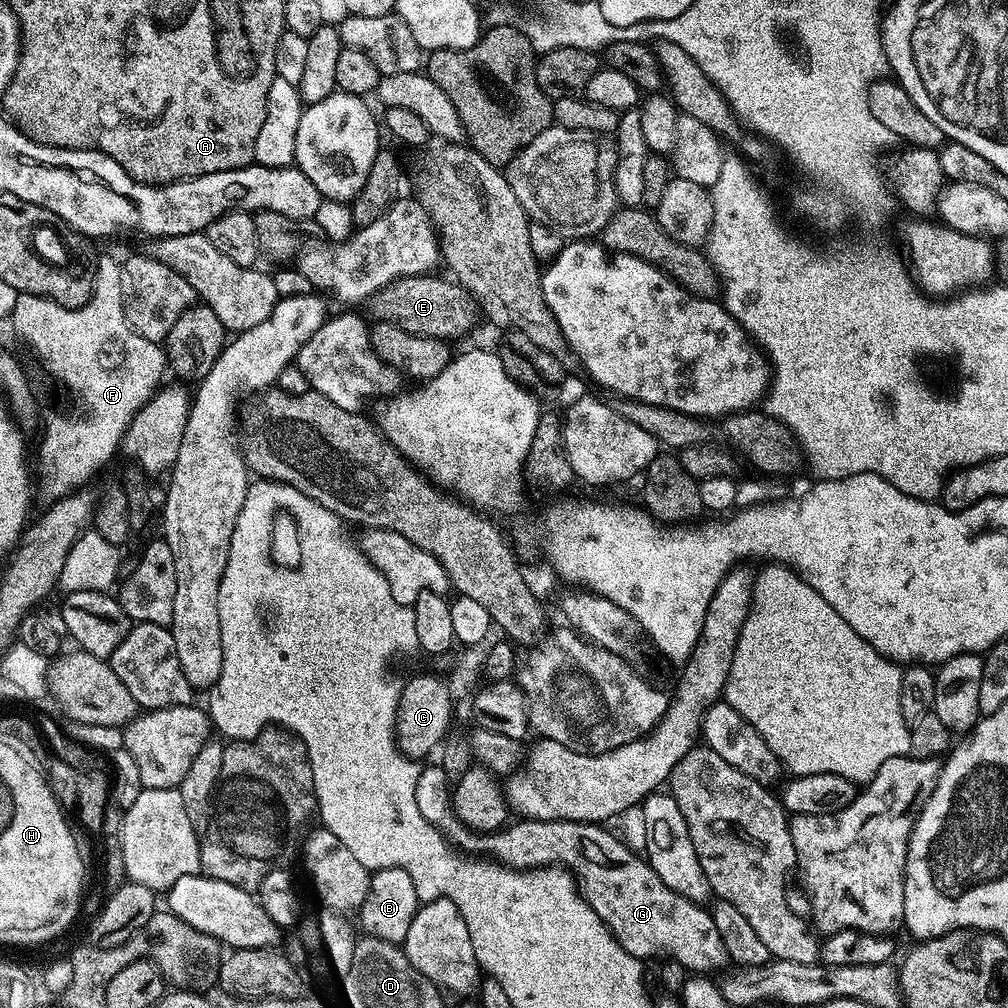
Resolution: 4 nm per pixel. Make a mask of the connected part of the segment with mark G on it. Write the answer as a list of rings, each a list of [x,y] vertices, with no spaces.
[[[521,819],[516,823],[520,824],[513,823],[507,830],[501,830],[487,837],[488,848],[497,855],[495,857],[517,870],[556,862],[552,860],[562,860],[566,863],[563,865],[569,866],[579,876],[585,899],[604,919],[605,924],[612,929],[616,940],[630,955],[638,957],[641,962],[647,961],[647,956],[663,955],[664,958],[678,961],[692,974],[716,974],[712,972],[729,967],[728,951],[722,942],[718,926],[714,926],[711,911],[670,890],[670,886],[666,886],[666,882],[662,882],[662,878],[654,874],[647,859],[643,855],[635,856],[614,833],[604,829],[607,827],[600,824],[577,824],[575,820]]]

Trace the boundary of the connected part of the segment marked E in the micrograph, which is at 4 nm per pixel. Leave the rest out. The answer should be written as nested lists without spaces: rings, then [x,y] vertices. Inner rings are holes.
[[[437,274],[403,276],[401,280],[382,286],[366,301],[366,308],[372,311],[372,320],[381,324],[396,324],[402,330],[419,336],[429,336],[449,342],[455,336],[464,336],[476,324],[478,308],[468,289],[455,279],[443,280]]]

